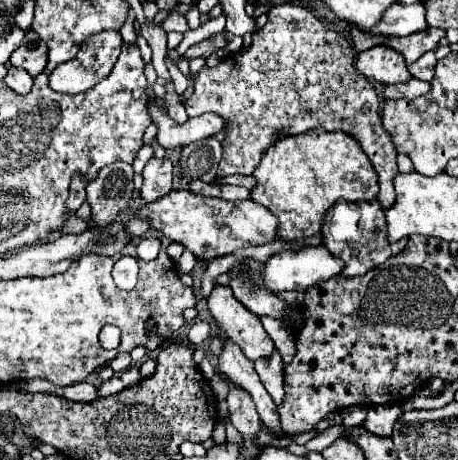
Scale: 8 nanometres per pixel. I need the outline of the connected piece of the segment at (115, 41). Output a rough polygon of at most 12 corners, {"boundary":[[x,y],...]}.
{"boundary":[[119,32],[89,36],[49,76],[55,92],[79,94],[113,68]]}

